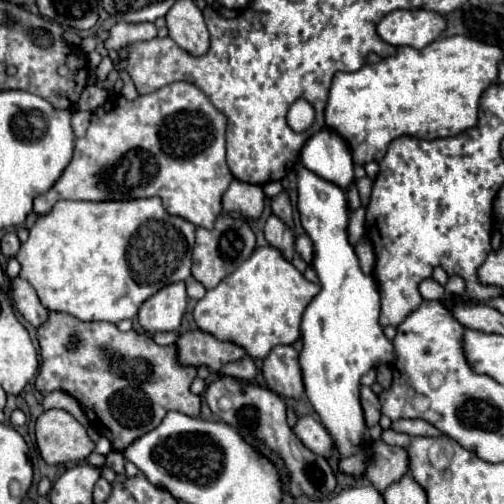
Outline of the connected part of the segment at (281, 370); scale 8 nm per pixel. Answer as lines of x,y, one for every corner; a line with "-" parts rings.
293,345
275,347
263,361
263,377
271,391
289,399
301,399
305,393
299,367
299,353

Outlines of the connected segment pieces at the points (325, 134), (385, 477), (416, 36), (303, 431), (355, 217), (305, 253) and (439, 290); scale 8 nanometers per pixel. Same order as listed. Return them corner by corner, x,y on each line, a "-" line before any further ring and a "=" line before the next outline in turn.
323,129
307,139
301,151
301,165
323,179
337,183
345,191
355,181
353,155
349,155
345,141
337,133
329,133
329,129
=
381,441
371,443
373,463
367,467
365,477
377,491
385,491
389,485
397,483
409,471
409,455
403,447
391,447
=
393,11
381,19
377,33
389,45
409,45
421,49
433,43
445,31
445,27
445,17
435,11
=
305,415
297,421
293,427
295,435
305,443
307,449
321,457
331,457
333,455
333,441
327,433
327,429
321,425
321,421
315,415
=
359,207
357,211
353,211
351,219
349,219
349,243
357,245
357,241
363,235
363,225
365,225
365,207
=
297,237
295,249
303,257
305,263
311,263
311,259
313,259
313,241
309,237
=
425,279
421,283
421,297
423,299
445,299
445,289
435,281
435,279

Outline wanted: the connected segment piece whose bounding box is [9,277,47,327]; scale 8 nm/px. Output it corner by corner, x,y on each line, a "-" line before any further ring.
21,277
9,279
9,283
11,283
11,297
13,297
17,311
35,327
45,323
47,321
47,309
39,303
35,289

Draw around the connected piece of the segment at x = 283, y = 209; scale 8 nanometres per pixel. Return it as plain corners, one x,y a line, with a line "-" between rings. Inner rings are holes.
281,191
279,195
271,197
271,209
277,217
281,217
289,227
293,227
293,221
291,221
291,203
289,203
289,197
287,197
287,191

